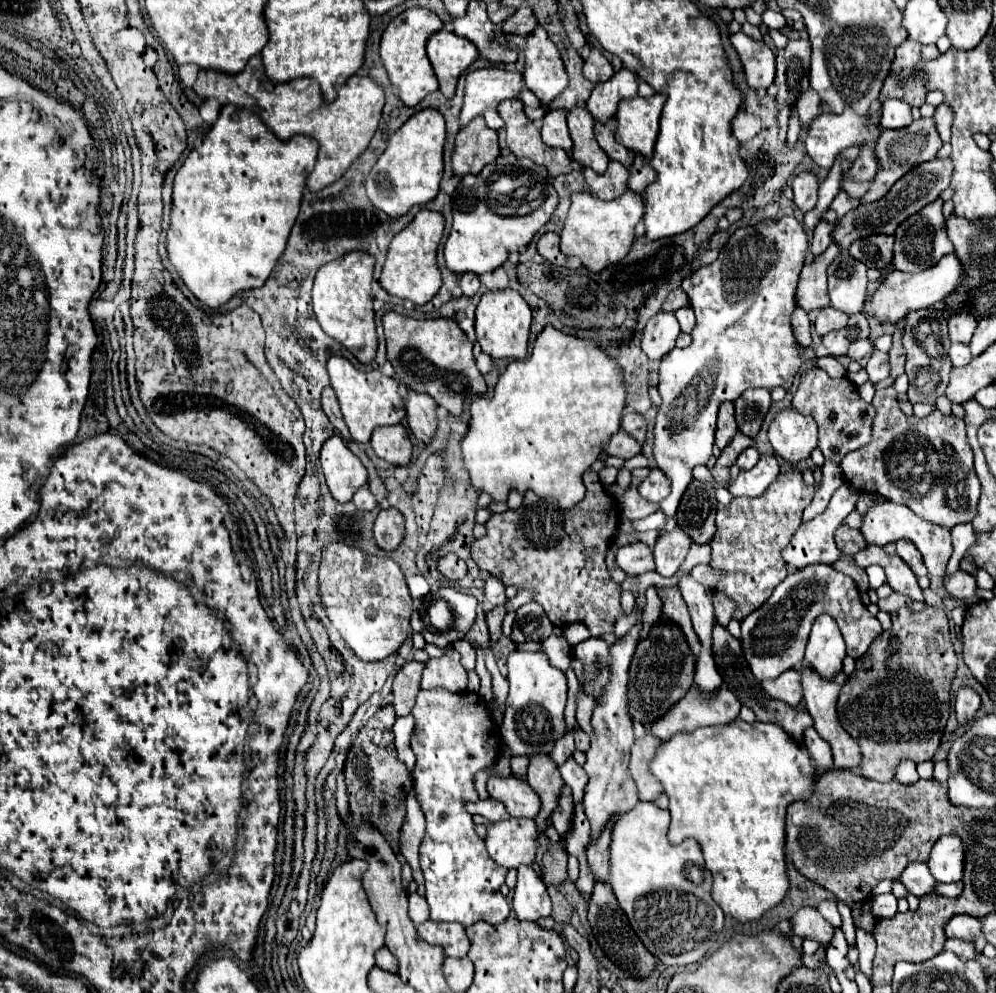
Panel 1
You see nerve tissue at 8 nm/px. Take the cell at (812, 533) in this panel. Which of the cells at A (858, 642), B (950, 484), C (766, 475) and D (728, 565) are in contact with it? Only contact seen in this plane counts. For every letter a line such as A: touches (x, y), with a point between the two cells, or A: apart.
A: touches (812, 564)
B: touches (852, 486)
C: apart
D: touches (786, 545)

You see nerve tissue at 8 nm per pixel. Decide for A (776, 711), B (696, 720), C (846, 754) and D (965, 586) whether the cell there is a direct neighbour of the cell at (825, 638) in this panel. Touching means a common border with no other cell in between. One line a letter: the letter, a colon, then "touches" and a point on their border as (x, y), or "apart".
A: apart
B: apart
C: touches (816, 674)
D: apart

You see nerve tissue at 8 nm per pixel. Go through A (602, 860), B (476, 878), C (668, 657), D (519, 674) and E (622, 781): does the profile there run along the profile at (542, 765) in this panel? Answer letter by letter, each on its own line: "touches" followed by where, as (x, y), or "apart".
A: apart
B: apart
C: apart
D: touches (538, 752)
E: apart

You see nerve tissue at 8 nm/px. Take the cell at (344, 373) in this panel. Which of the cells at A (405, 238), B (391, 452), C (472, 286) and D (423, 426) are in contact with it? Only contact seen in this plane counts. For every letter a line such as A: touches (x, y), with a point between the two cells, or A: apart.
A: apart
B: touches (379, 426)
C: apart
D: touches (405, 406)

